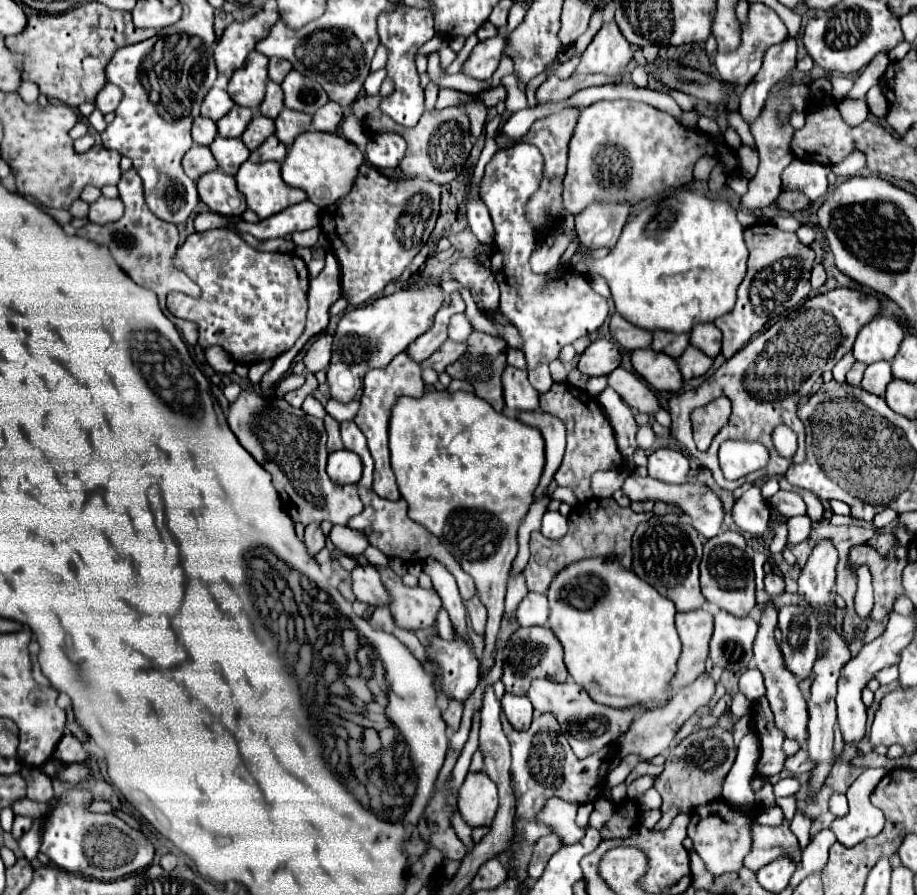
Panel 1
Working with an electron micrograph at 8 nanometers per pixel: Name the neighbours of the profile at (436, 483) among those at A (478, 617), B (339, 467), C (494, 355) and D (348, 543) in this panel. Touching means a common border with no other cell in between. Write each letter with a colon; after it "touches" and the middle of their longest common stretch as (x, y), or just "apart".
A: touches (486, 611)
B: apart
C: touches (488, 403)
D: apart

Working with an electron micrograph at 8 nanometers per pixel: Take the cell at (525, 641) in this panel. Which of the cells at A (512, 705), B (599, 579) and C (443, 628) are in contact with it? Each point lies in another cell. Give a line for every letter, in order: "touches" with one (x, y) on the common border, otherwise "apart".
A: touches (516, 694)
B: touches (562, 650)
C: apart

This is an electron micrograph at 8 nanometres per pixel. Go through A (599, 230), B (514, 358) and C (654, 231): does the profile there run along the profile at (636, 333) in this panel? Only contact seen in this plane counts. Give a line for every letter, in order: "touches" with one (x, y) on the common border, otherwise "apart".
A: apart
B: apart
C: touches (632, 323)

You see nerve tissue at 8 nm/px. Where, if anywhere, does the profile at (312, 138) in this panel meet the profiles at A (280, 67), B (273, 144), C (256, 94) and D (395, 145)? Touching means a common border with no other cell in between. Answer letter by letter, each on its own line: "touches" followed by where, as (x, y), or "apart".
A: apart
B: touches (285, 156)
C: apart
D: touches (364, 154)

